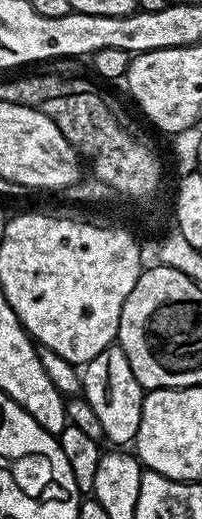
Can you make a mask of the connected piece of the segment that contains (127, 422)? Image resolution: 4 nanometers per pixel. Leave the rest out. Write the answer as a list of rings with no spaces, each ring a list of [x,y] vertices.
[[[112,346],[101,350],[101,354],[97,354],[97,358],[93,358],[82,369],[83,390],[81,393],[82,399],[89,402],[89,406],[93,408],[93,414],[97,416],[97,422],[101,422],[101,430],[104,437],[109,441],[112,440],[112,445],[127,446],[132,443],[137,434],[137,430],[141,424],[141,406],[143,405],[143,397],[145,390],[137,382],[137,378],[133,374],[133,366],[129,366],[129,358],[125,358],[125,354],[118,346]]]

